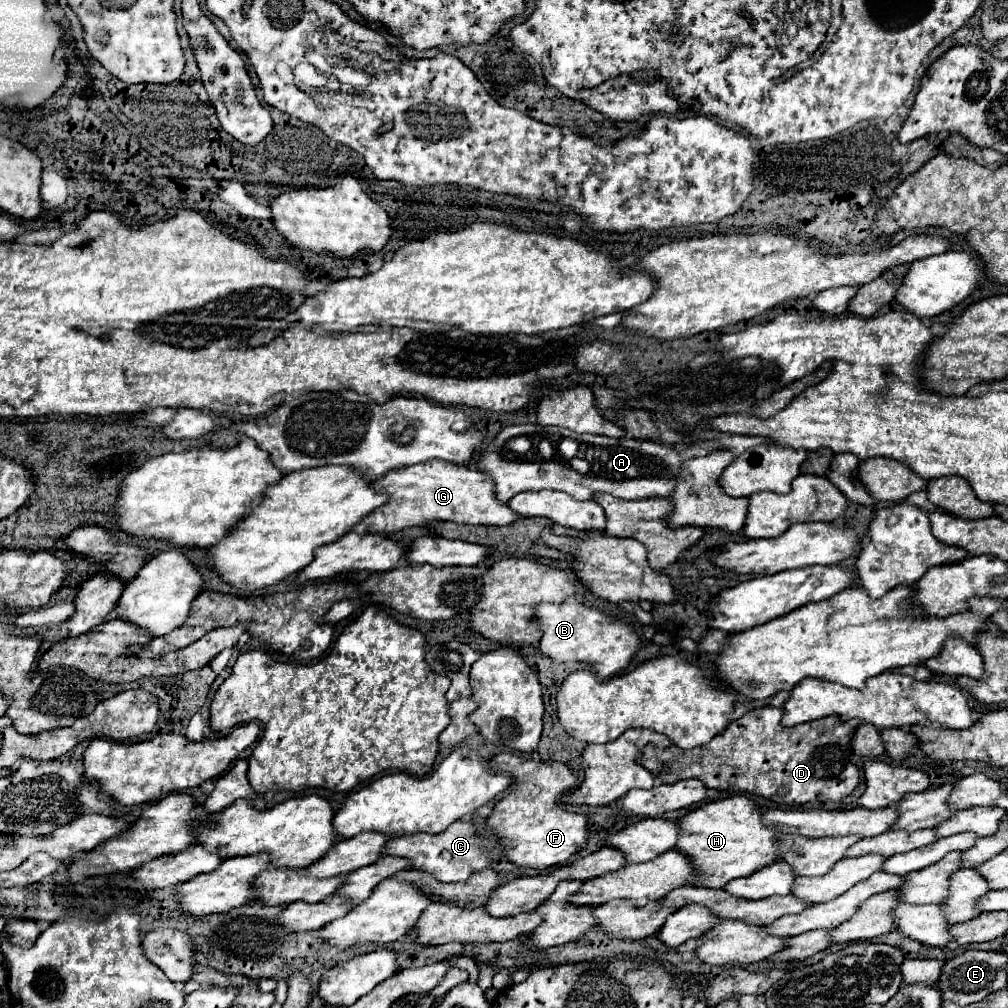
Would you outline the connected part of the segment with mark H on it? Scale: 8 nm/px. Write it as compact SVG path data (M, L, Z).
M731 796L715 802L707 802L695 810L691 810L687 816L679 820L679 850L683 850L689 858L691 864L695 866L695 886L705 886L705 888L725 888L725 884L733 878L745 878L757 872L759 868L765 868L773 862L779 862L779 834L777 830L769 828L763 824L763 814L759 806L747 798L747 796Z

